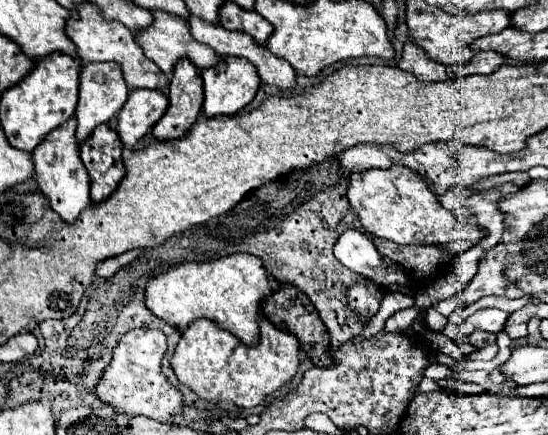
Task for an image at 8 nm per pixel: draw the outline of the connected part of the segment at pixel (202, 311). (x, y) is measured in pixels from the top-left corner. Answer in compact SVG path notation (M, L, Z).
M234 253L234 255L220 257L220 259L206 261L206 263L182 263L182 265L176 265L172 269L164 271L162 275L150 279L146 285L146 307L156 317L160 317L162 321L170 323L172 327L176 327L180 331L186 329L196 319L210 319L216 325L220 325L222 329L236 335L244 345L252 347L258 343L258 337L260 337L258 319L260 319L262 301L270 295L272 295L272 285L270 285L270 279L268 279L268 273L266 273L262 261L248 253Z

